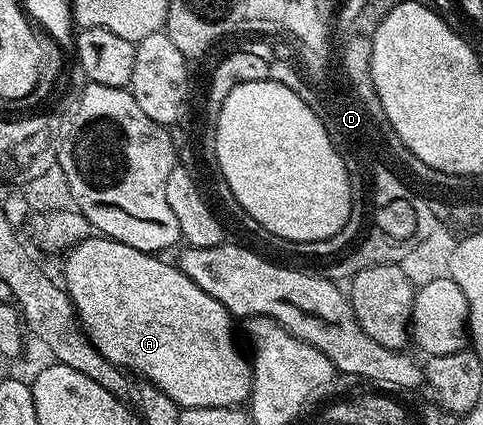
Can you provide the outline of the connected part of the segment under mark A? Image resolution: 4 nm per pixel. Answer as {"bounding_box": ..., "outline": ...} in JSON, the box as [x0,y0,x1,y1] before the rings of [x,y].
{"bounding_box":[62,236,252,408],"outline":[[[89,236],[82,239],[76,246],[67,251],[68,259],[64,262],[64,278],[62,277],[62,285],[72,298],[73,304],[76,306],[76,317],[80,320],[80,325],[87,334],[89,340],[92,341],[94,348],[98,350],[110,362],[121,368],[125,372],[133,374],[145,374],[147,381],[151,385],[156,386],[177,403],[180,408],[222,408],[223,406],[239,407],[241,404],[249,401],[252,392],[252,367],[249,359],[240,355],[238,347],[232,343],[232,322],[233,315],[229,314],[222,304],[218,304],[218,300],[214,300],[214,296],[206,296],[206,292],[202,292],[202,288],[198,288],[198,284],[194,284],[190,280],[190,276],[186,276],[180,271],[179,265],[163,262],[163,257],[156,254],[147,254],[138,248],[130,248],[130,244],[122,244],[113,238],[103,236]]]}

